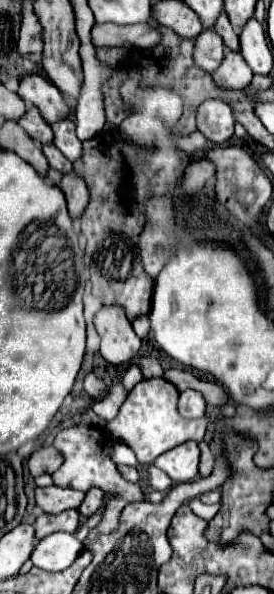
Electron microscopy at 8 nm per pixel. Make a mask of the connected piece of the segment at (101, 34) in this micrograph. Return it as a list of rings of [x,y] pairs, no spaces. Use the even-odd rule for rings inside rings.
[[[150,16],[146,22],[116,26],[116,24],[100,24],[92,28],[92,44],[94,46],[122,46],[122,48],[154,48],[160,44],[158,22]]]

